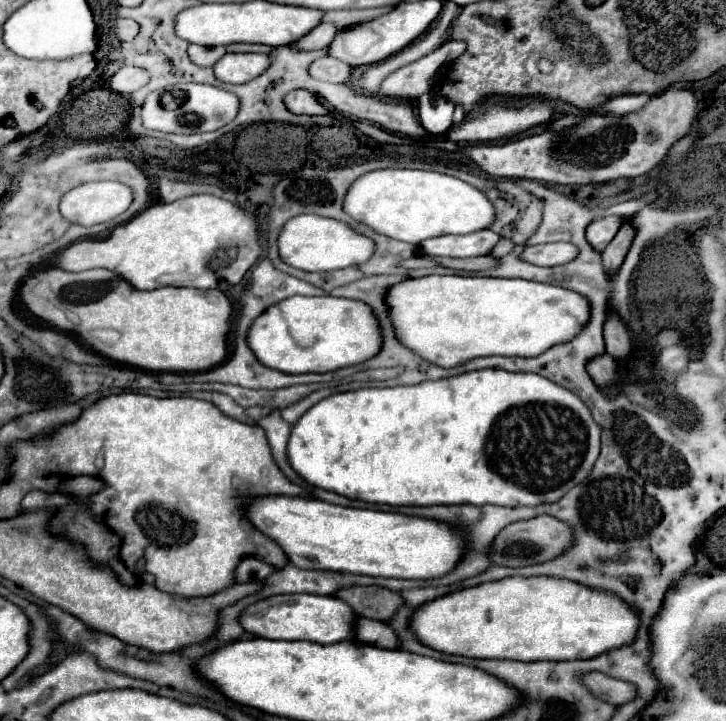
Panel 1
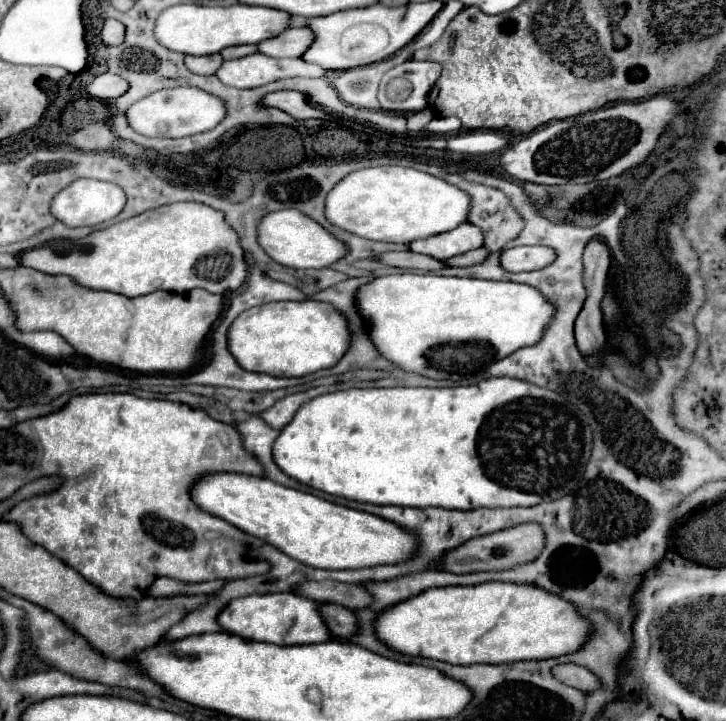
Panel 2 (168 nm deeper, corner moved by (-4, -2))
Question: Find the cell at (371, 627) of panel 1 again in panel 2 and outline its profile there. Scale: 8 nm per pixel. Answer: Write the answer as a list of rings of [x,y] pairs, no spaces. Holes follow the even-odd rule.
[[[322,602],[320,614],[332,636],[348,638],[356,632],[356,618],[354,618],[352,610],[346,610],[344,606],[338,606],[332,602]]]

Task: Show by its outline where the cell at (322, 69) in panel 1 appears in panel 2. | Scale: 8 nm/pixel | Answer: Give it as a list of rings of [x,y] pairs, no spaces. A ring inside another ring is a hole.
[[[260,52],[238,60],[228,60],[216,72],[216,76],[226,86],[234,88],[258,88],[282,78],[294,78],[294,76],[318,78],[324,74],[326,70],[322,70],[316,64],[308,64],[300,58],[270,58]]]

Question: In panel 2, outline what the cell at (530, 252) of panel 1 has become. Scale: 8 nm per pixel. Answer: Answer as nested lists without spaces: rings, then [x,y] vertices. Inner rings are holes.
[[[518,246],[502,252],[500,266],[508,272],[530,272],[548,266],[554,258],[554,250],[546,246]]]

